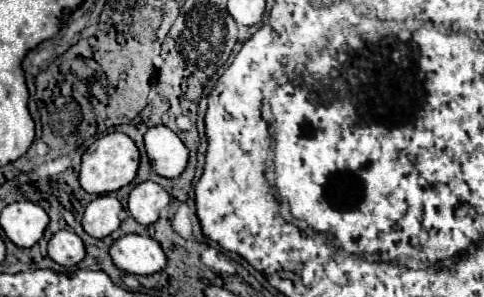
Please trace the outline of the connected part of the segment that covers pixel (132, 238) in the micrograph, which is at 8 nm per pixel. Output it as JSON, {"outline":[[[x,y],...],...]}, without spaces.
{"outline":[[[123,235],[113,241],[109,247],[109,255],[117,269],[135,275],[151,275],[165,267],[167,259],[161,245],[143,235]]]}

